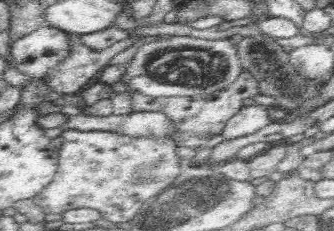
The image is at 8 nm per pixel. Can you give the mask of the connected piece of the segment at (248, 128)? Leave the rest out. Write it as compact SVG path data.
M258 104L258 106L248 106L242 108L238 114L228 120L221 135L224 140L230 140L254 134L257 130L271 124L268 107Z

